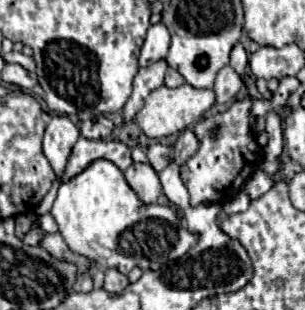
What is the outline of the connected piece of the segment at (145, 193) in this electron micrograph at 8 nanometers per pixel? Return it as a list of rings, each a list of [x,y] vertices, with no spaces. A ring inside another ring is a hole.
[[[147,162],[145,164],[131,164],[123,172],[123,176],[143,204],[157,202],[157,198],[161,194],[161,182],[159,182],[157,172],[151,168],[151,164],[147,164]]]

